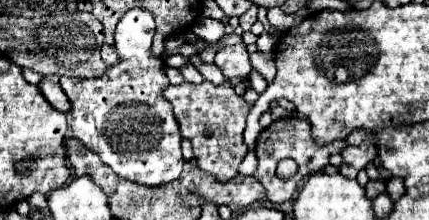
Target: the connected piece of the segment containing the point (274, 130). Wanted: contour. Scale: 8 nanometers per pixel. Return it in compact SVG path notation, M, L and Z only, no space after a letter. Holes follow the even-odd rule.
M284 117L282 121L274 121L270 127L266 127L266 129L260 133L260 137L258 137L258 141L256 141L256 149L254 149L254 151L256 151L256 157L258 157L258 167L256 167L256 171L252 173L252 177L262 183L262 187L266 189L268 201L272 201L272 203L284 203L284 201L290 201L290 197L292 197L294 191L296 191L296 185L298 185L304 177L308 177L308 175L312 175L312 173L324 171L324 167L330 163L330 155L340 153L344 147L348 147L346 141L334 141L334 143L330 143L330 145L318 147L318 145L312 141L310 123L308 123L308 121L298 119L298 117ZM286 157L290 157L290 159L294 159L294 161L298 163L298 171L296 171L296 175L290 177L290 179L280 179L280 177L276 175L276 167L278 167L278 163L280 163L282 159L286 159Z

